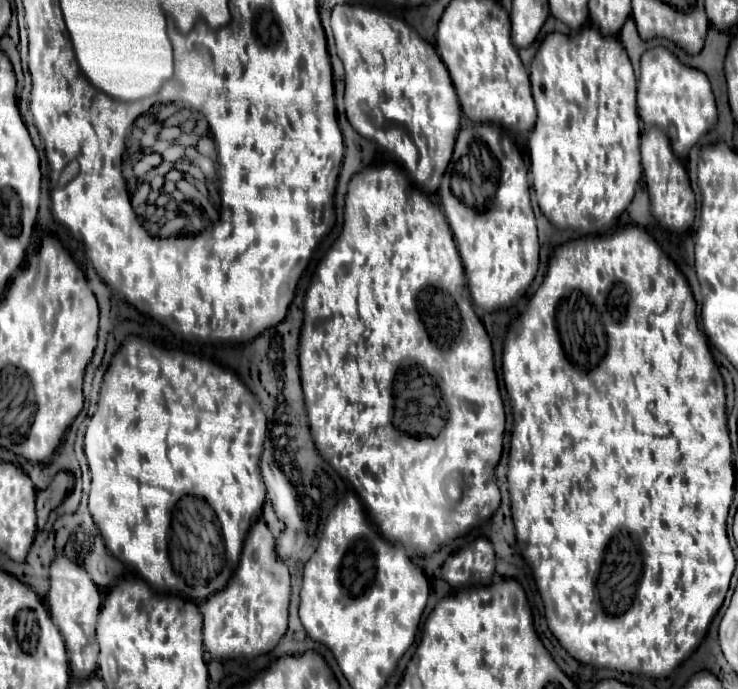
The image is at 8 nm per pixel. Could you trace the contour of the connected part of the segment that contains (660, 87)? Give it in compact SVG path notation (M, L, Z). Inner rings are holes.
M657 46L641 56L641 72L637 84L637 112L645 126L661 128L679 160L687 160L689 150L703 134L715 128L717 106L711 84L701 70L683 66L667 48Z

